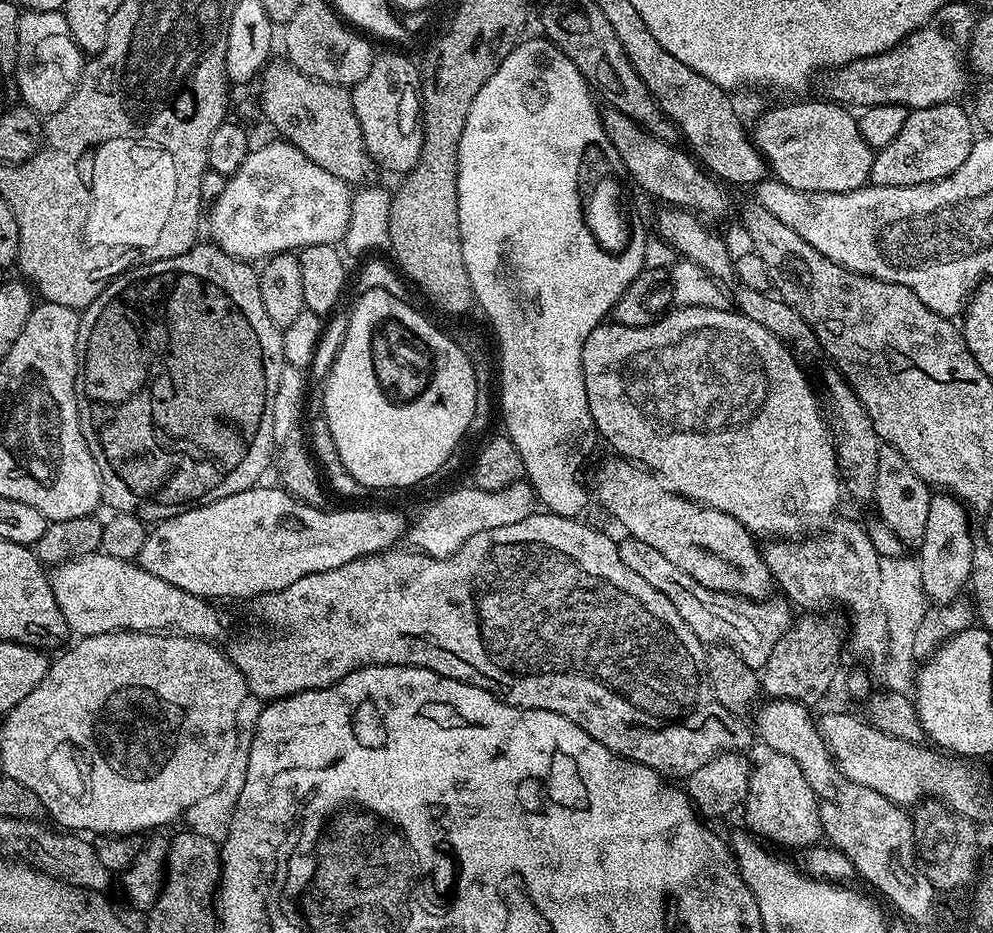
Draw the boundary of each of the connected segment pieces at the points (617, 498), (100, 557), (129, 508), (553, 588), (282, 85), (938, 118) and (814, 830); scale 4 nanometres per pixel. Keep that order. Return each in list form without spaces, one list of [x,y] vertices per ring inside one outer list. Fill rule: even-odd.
[[[612,459],[616,460],[608,460],[600,468],[594,500],[625,528],[628,536],[638,538],[638,542],[646,542],[646,546],[654,546],[658,554],[670,558],[675,568],[690,574],[694,582],[706,586],[711,592],[727,592],[729,596],[757,602],[773,595],[774,581],[764,561],[764,553],[758,547],[757,537],[748,532],[746,526],[738,522],[738,518],[730,518],[730,514],[722,514],[722,510],[714,510],[696,500],[688,500],[678,495],[659,476],[633,461]]]
[[[99,550],[93,552],[91,556],[77,556],[75,560],[66,560],[63,564],[55,565],[50,579],[58,610],[62,610],[62,618],[66,618],[69,629],[80,638],[103,632],[163,633],[167,630],[178,636],[216,642],[224,632],[224,616],[216,609],[219,607],[211,599],[195,596],[186,590],[178,590],[178,586],[162,582],[162,578],[150,574],[133,561],[110,558]]]
[[[198,242],[186,254],[178,254],[174,258],[165,260],[153,260],[151,262],[137,264],[135,268],[128,269],[121,276],[114,277],[108,285],[90,302],[88,308],[80,312],[80,325],[78,326],[78,366],[76,367],[76,405],[80,415],[80,429],[90,446],[90,454],[94,454],[98,474],[100,475],[100,495],[105,505],[109,504],[112,512],[125,512],[134,514],[139,520],[145,522],[159,522],[169,520],[172,516],[182,514],[188,508],[206,506],[210,502],[218,502],[218,498],[226,498],[230,494],[238,494],[247,488],[255,488],[261,483],[264,471],[269,470],[274,460],[274,394],[278,391],[278,378],[286,366],[284,351],[282,350],[283,331],[277,328],[270,314],[266,314],[266,306],[262,306],[262,290],[260,289],[260,277],[257,269],[247,260],[240,260],[236,256],[226,254],[220,247],[211,242]]]
[[[537,510],[532,515],[522,518],[522,522],[514,522],[514,526],[498,526],[494,530],[482,530],[482,534],[474,534],[460,549],[452,556],[445,558],[445,560],[439,560],[437,556],[426,556],[423,552],[417,552],[415,550],[407,550],[408,552],[389,550],[383,554],[363,556],[357,560],[351,560],[350,562],[346,562],[346,566],[338,566],[338,570],[322,570],[318,574],[306,574],[306,578],[298,578],[298,582],[286,586],[286,590],[267,592],[266,594],[255,597],[251,601],[250,607],[252,607],[252,612],[256,615],[257,622],[264,628],[250,633],[249,636],[238,637],[229,648],[226,648],[226,655],[229,660],[234,662],[234,666],[238,666],[242,678],[246,678],[246,686],[248,687],[249,693],[253,697],[257,696],[260,702],[281,700],[287,696],[293,696],[299,692],[314,690],[315,688],[328,688],[334,682],[346,678],[346,674],[350,674],[356,668],[369,668],[370,666],[378,666],[379,664],[398,664],[414,668],[429,668],[430,671],[436,672],[439,676],[454,678],[455,680],[461,680],[467,684],[478,686],[482,690],[490,693],[491,696],[496,696],[499,700],[504,700],[508,704],[513,704],[519,708],[541,708],[542,710],[550,710],[554,714],[562,714],[562,718],[570,718],[570,722],[574,722],[574,726],[586,730],[586,734],[590,734],[590,738],[602,742],[602,746],[606,746],[614,755],[625,756],[627,760],[633,760],[642,766],[652,768],[665,778],[676,778],[672,776],[687,778],[690,774],[694,774],[694,770],[706,766],[706,762],[710,762],[716,756],[721,756],[723,752],[748,750],[744,748],[750,747],[752,740],[754,741],[753,729],[749,725],[747,728],[743,724],[745,721],[741,717],[736,716],[730,710],[726,710],[726,706],[722,706],[722,702],[718,702],[718,698],[708,681],[708,671],[706,670],[708,657],[706,655],[705,645],[700,645],[700,640],[696,637],[695,630],[684,621],[685,613],[681,609],[676,608],[674,602],[670,602],[670,598],[666,594],[654,590],[654,586],[650,586],[650,582],[646,582],[646,578],[641,578],[639,574],[634,574],[634,570],[630,570],[630,566],[626,566],[626,562],[622,562],[622,558],[616,549],[617,541],[615,539],[611,540],[606,533],[599,532],[598,529],[591,528],[590,525],[583,524],[582,521],[583,519],[580,518],[559,516],[547,510]]]
[[[281,62],[264,80],[258,93],[263,119],[277,128],[279,135],[295,144],[311,161],[318,163],[349,184],[362,181],[374,170],[372,160],[362,138],[362,126],[358,126],[358,114],[354,110],[351,91],[339,84],[327,84],[307,76],[287,62]]]
[[[959,103],[913,108],[906,126],[890,146],[879,149],[872,157],[872,184],[878,186],[914,186],[946,178],[966,162],[974,143],[974,120],[960,109]]]
[[[768,754],[757,768],[755,765],[751,769],[751,773],[748,793],[742,805],[742,812],[748,815],[747,827],[769,845],[781,844],[784,848],[797,850],[819,845],[824,827],[818,802],[814,790],[810,790],[810,782],[806,782],[806,774],[798,770],[798,762],[794,762],[794,758]]]

